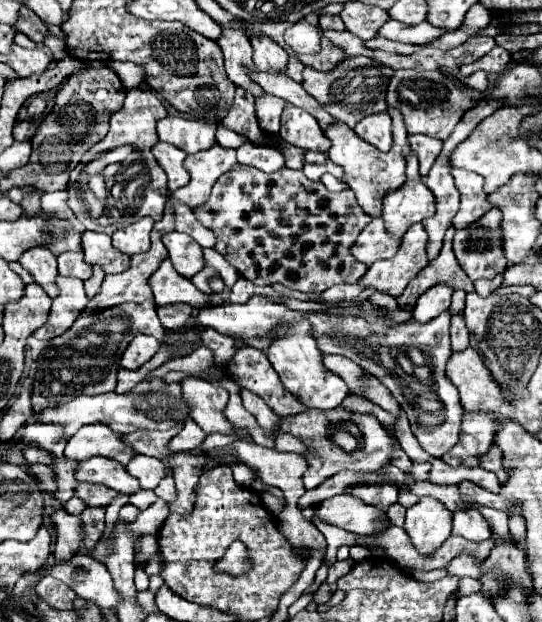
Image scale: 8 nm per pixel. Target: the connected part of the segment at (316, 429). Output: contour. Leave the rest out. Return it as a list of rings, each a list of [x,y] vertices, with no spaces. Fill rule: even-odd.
[[[338,405],[336,409],[330,409],[330,411],[308,409],[304,413],[284,417],[284,419],[280,419],[276,433],[288,433],[306,445],[306,453],[302,455],[302,457],[306,457],[306,463],[308,463],[308,469],[304,473],[306,489],[318,487],[324,479],[336,475],[338,471],[346,471],[346,469],[364,471],[364,473],[378,471],[380,467],[390,463],[392,443],[394,443],[394,437],[390,437],[384,431],[384,427],[378,425],[378,419],[374,415],[352,413],[348,409],[342,409],[342,405]],[[342,437],[354,437],[352,447],[344,447]]]

